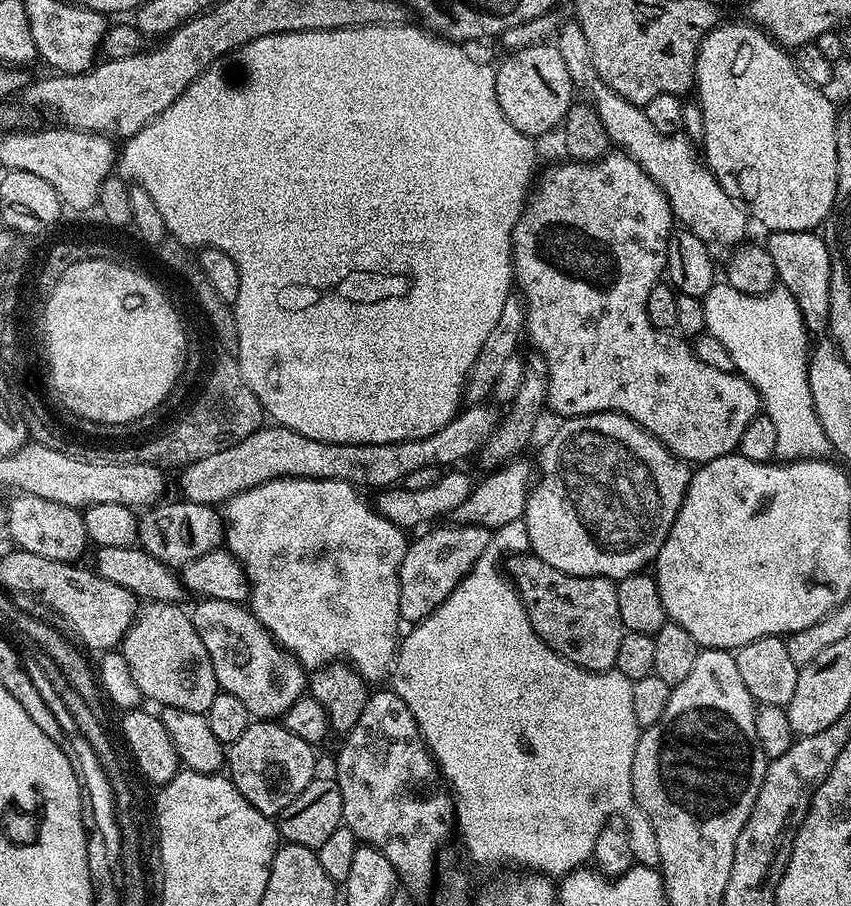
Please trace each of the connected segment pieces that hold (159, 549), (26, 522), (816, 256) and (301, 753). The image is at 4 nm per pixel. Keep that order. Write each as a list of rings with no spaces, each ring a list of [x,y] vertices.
[[[177,499],[177,504],[161,502],[149,507],[138,520],[138,544],[145,548],[158,562],[167,564],[173,570],[183,569],[185,564],[202,558],[202,554],[210,554],[215,548],[221,547],[226,540],[226,524],[215,507],[211,504],[195,504],[193,500]]]
[[[37,496],[15,497],[13,504],[7,505],[8,526],[7,535],[12,535],[12,540],[17,549],[30,554],[42,554],[42,558],[50,558],[58,562],[71,564],[79,561],[80,555],[90,548],[90,541],[86,534],[84,518],[79,508],[71,508],[62,502],[50,502],[46,498]]]
[[[776,231],[766,236],[764,245],[773,259],[777,279],[798,302],[809,331],[823,331],[829,316],[829,250],[823,237],[815,231]]]
[[[260,718],[249,723],[246,734],[238,738],[238,742],[227,745],[226,772],[232,784],[262,814],[276,818],[280,811],[317,775],[317,749],[311,744],[302,742],[298,734],[290,734],[290,730],[283,723],[273,722],[268,718]]]

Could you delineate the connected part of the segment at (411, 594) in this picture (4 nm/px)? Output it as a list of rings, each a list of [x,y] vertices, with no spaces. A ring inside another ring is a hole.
[[[469,524],[451,527],[452,528],[433,527],[431,530],[428,530],[433,530],[433,532],[425,531],[423,534],[420,534],[425,534],[425,536],[420,536],[417,540],[413,539],[411,543],[409,543],[406,554],[402,558],[402,566],[400,567],[398,606],[400,607],[401,621],[422,621],[430,615],[434,609],[438,606],[442,606],[442,602],[446,602],[446,598],[450,598],[450,594],[459,586],[462,580],[466,578],[468,572],[471,571],[478,562],[478,558],[482,558],[486,546],[492,541],[492,532],[487,528],[479,528],[478,526],[470,526]]]

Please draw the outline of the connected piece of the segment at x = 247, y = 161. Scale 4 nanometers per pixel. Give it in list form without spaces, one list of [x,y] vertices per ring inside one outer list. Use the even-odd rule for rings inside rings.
[[[401,22],[401,23],[398,23],[398,24],[393,24],[393,25],[391,25],[391,26],[389,26],[389,25],[386,25],[386,24],[367,24],[367,25],[366,25],[366,26],[362,26],[362,27],[361,27],[361,28],[335,28],[335,29],[334,29],[334,30],[318,30],[318,31],[317,31],[317,32],[283,32],[283,33],[282,33],[282,34],[270,34],[270,35],[269,35],[269,36],[267,36],[267,37],[266,37],[266,38],[258,38],[258,39],[257,39],[257,40],[255,40],[255,41],[254,41],[254,42],[250,42],[250,43],[249,43],[249,44],[243,44],[243,46],[241,46],[241,48],[238,48],[238,49],[236,49],[236,51],[235,51],[235,52],[233,52],[233,53],[231,53],[231,55],[229,55],[229,56],[228,56],[228,57],[227,57],[227,58],[224,58],[224,59],[221,59],[221,60],[220,60],[220,61],[219,61],[219,62],[217,62],[217,63],[215,63],[215,64],[213,64],[213,65],[212,65],[212,67],[210,67],[210,68],[208,68],[208,69],[206,69],[206,70],[205,70],[205,72],[203,72],[203,73],[202,73],[202,74],[201,74],[201,75],[200,75],[200,76],[199,76],[199,77],[198,77],[198,78],[197,78],[197,80],[195,80],[195,81],[194,81],[194,82],[193,82],[193,83],[192,83],[192,85],[190,85],[190,86],[189,86],[189,88],[187,88],[187,90],[186,90],[186,91],[185,91],[185,92],[184,92],[184,93],[182,93],[182,94],[181,94],[181,96],[180,96],[180,97],[179,97],[179,98],[177,98],[177,99],[176,99],[176,100],[175,100],[175,101],[174,101],[174,103],[173,103],[173,104],[172,104],[172,105],[171,105],[171,106],[170,106],[170,107],[168,107],[168,108],[167,108],[167,110],[165,110],[165,111],[164,111],[164,112],[163,112],[163,113],[162,113],[162,114],[158,114],[158,115],[157,115],[157,116],[156,116],[156,117],[154,117],[154,118],[153,118],[153,119],[152,119],[152,120],[150,120],[150,121],[149,121],[149,122],[148,122],[148,125],[147,125],[147,126],[146,126],[146,127],[144,127],[144,128],[143,128],[143,129],[142,129],[142,130],[138,130],[138,134],[137,134],[137,135],[136,135],[136,136],[129,136],[129,137],[127,137],[127,139],[125,139],[125,140],[124,140],[124,141],[123,141],[123,144],[124,144],[124,148],[123,148],[123,144],[122,144],[122,147],[121,147],[121,148],[120,148],[120,149],[119,149],[119,152],[118,152],[118,172],[119,172],[119,175],[120,175],[120,176],[121,176],[121,177],[123,177],[123,179],[125,179],[125,180],[127,180],[127,181],[129,181],[129,182],[131,182],[131,183],[132,183],[132,184],[133,184],[133,185],[135,185],[135,187],[137,187],[137,188],[144,188],[144,189],[145,189],[145,190],[146,190],[146,194],[150,194],[150,198],[151,198],[151,200],[153,200],[153,202],[155,202],[155,203],[156,203],[156,205],[158,205],[158,210],[159,210],[159,212],[161,212],[161,213],[162,213],[162,222],[166,222],[166,230],[167,230],[167,231],[168,231],[168,235],[169,235],[169,237],[171,237],[171,239],[173,239],[173,240],[177,240],[177,241],[178,241],[178,242],[180,242],[180,243],[184,243],[184,244],[187,244],[187,245],[189,245],[189,246],[191,246],[191,247],[192,247],[192,248],[194,248],[194,249],[196,249],[196,250],[199,250],[199,249],[201,249],[201,248],[203,248],[203,247],[205,247],[205,248],[217,248],[217,249],[218,249],[218,250],[222,250],[222,251],[223,251],[223,252],[225,252],[225,253],[226,253],[226,254],[230,254],[230,258],[234,258],[234,262],[235,262],[235,263],[236,263],[236,265],[237,265],[237,266],[238,266],[238,270],[239,270],[239,271],[240,271],[240,277],[241,277],[241,278],[242,278],[242,286],[241,286],[241,287],[240,287],[240,289],[239,289],[239,290],[238,290],[238,298],[237,298],[237,299],[236,299],[236,302],[235,302],[235,305],[234,305],[234,311],[235,311],[235,315],[236,315],[236,324],[237,324],[237,336],[236,336],[236,338],[235,338],[235,344],[234,344],[234,353],[235,353],[235,357],[236,357],[236,359],[237,359],[237,360],[239,360],[239,365],[240,365],[240,369],[241,369],[241,370],[242,370],[242,378],[246,378],[246,382],[247,382],[247,383],[248,383],[248,385],[249,385],[249,386],[250,386],[250,390],[254,390],[254,394],[255,394],[255,395],[256,395],[256,396],[257,396],[257,397],[258,397],[258,398],[259,398],[259,399],[260,399],[260,404],[261,404],[261,406],[263,406],[263,408],[264,408],[264,409],[265,409],[265,410],[266,410],[266,412],[267,412],[267,415],[268,415],[268,416],[269,416],[269,417],[271,417],[271,419],[272,419],[272,416],[273,416],[273,418],[274,418],[274,419],[276,419],[276,420],[273,420],[273,421],[275,421],[275,423],[276,423],[276,424],[277,424],[277,425],[279,425],[279,427],[282,427],[282,428],[289,428],[289,429],[290,429],[290,430],[298,430],[298,431],[299,431],[299,432],[301,432],[301,433],[302,433],[302,434],[306,434],[306,438],[314,438],[314,439],[315,439],[315,440],[321,440],[321,441],[322,441],[322,442],[338,442],[338,443],[339,443],[339,444],[381,444],[381,443],[382,443],[382,442],[402,442],[402,441],[403,441],[403,440],[417,440],[417,439],[418,439],[418,438],[426,438],[426,437],[427,437],[427,436],[429,436],[429,435],[430,435],[430,434],[434,434],[434,433],[435,433],[435,432],[437,432],[437,431],[438,431],[438,430],[442,430],[442,426],[446,426],[446,425],[447,425],[447,424],[448,424],[448,423],[449,423],[449,422],[451,422],[451,421],[452,421],[452,420],[453,420],[453,419],[454,419],[454,418],[455,418],[455,417],[456,417],[456,416],[457,416],[457,415],[458,415],[458,413],[459,413],[459,412],[460,412],[460,411],[461,411],[461,408],[462,408],[462,401],[463,401],[463,398],[464,398],[464,385],[465,385],[465,384],[467,384],[467,382],[468,382],[468,375],[469,375],[469,374],[470,374],[470,370],[471,370],[471,369],[472,369],[472,363],[473,363],[473,362],[474,362],[474,358],[478,358],[478,350],[482,350],[482,342],[486,342],[486,334],[490,334],[490,330],[494,330],[494,326],[495,326],[495,324],[497,324],[497,322],[498,322],[498,318],[499,318],[499,316],[500,316],[500,315],[501,315],[501,314],[502,314],[502,306],[506,306],[506,302],[507,302],[507,301],[508,301],[508,298],[509,298],[509,296],[511,296],[511,295],[513,295],[513,292],[514,292],[514,273],[513,273],[513,271],[512,271],[512,231],[513,231],[513,230],[514,230],[514,226],[515,226],[515,225],[516,225],[516,223],[517,223],[517,222],[518,222],[518,218],[519,218],[519,217],[520,217],[520,211],[521,211],[521,210],[523,210],[523,208],[524,208],[524,205],[525,205],[525,203],[526,203],[526,201],[527,201],[527,199],[528,199],[528,197],[529,197],[529,195],[530,195],[530,189],[531,189],[531,188],[532,188],[532,187],[533,187],[533,184],[534,184],[534,173],[535,173],[535,172],[536,172],[536,171],[537,171],[537,168],[536,168],[536,148],[535,148],[535,146],[534,146],[534,145],[532,145],[532,144],[535,144],[535,143],[534,143],[534,140],[533,140],[533,137],[531,137],[531,136],[527,136],[527,135],[526,135],[526,134],[522,134],[522,133],[521,133],[521,132],[519,132],[519,131],[518,131],[518,130],[514,130],[514,126],[510,126],[510,118],[506,118],[506,117],[505,117],[505,116],[504,116],[504,115],[503,115],[503,114],[502,114],[502,106],[498,106],[498,94],[497,94],[497,93],[496,93],[496,68],[495,68],[495,67],[493,67],[493,65],[491,65],[491,66],[490,66],[490,65],[488,65],[488,64],[479,64],[479,62],[478,62],[478,61],[476,61],[476,60],[475,60],[475,58],[474,58],[474,57],[472,57],[472,56],[471,56],[471,54],[470,54],[470,53],[468,53],[468,52],[463,52],[463,50],[462,50],[462,49],[460,49],[460,48],[463,48],[463,47],[461,47],[461,45],[460,45],[460,44],[459,44],[459,43],[456,43],[456,42],[449,42],[449,41],[447,41],[447,40],[445,40],[445,39],[443,39],[443,38],[437,38],[437,37],[436,37],[436,36],[435,36],[435,35],[432,35],[432,34],[429,34],[429,33],[428,33],[428,32],[427,32],[427,31],[425,31],[425,29],[424,29],[424,28],[423,28],[423,27],[420,27],[420,26],[415,26],[415,27],[416,27],[416,28],[407,28],[407,26],[406,26],[406,24],[407,24],[407,23],[404,23],[404,22]]]

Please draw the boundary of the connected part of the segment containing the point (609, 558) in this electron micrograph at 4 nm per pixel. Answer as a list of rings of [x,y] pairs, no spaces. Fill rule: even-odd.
[[[595,412],[594,414],[590,414],[589,416],[573,416],[571,418],[565,419],[563,421],[564,424],[560,429],[557,430],[556,433],[552,436],[552,441],[549,442],[548,445],[545,446],[544,449],[540,452],[540,468],[538,464],[538,472],[540,476],[538,479],[531,485],[530,491],[528,493],[528,501],[526,502],[526,506],[524,507],[524,514],[522,517],[522,522],[526,526],[526,530],[528,531],[528,546],[529,549],[534,553],[538,558],[542,558],[542,562],[550,562],[550,566],[554,566],[554,570],[562,570],[566,574],[570,574],[571,576],[604,576],[608,580],[621,580],[624,576],[629,576],[630,574],[634,574],[635,572],[645,571],[655,561],[656,555],[658,554],[658,550],[662,550],[662,542],[666,542],[666,534],[670,534],[670,526],[674,526],[674,518],[678,514],[678,510],[682,506],[682,498],[686,494],[686,490],[688,489],[688,478],[690,475],[690,468],[687,463],[683,460],[679,460],[677,456],[673,452],[669,450],[662,442],[658,442],[658,438],[654,438],[649,434],[646,429],[642,426],[638,426],[635,422],[633,422],[630,417],[623,416],[621,412]]]

